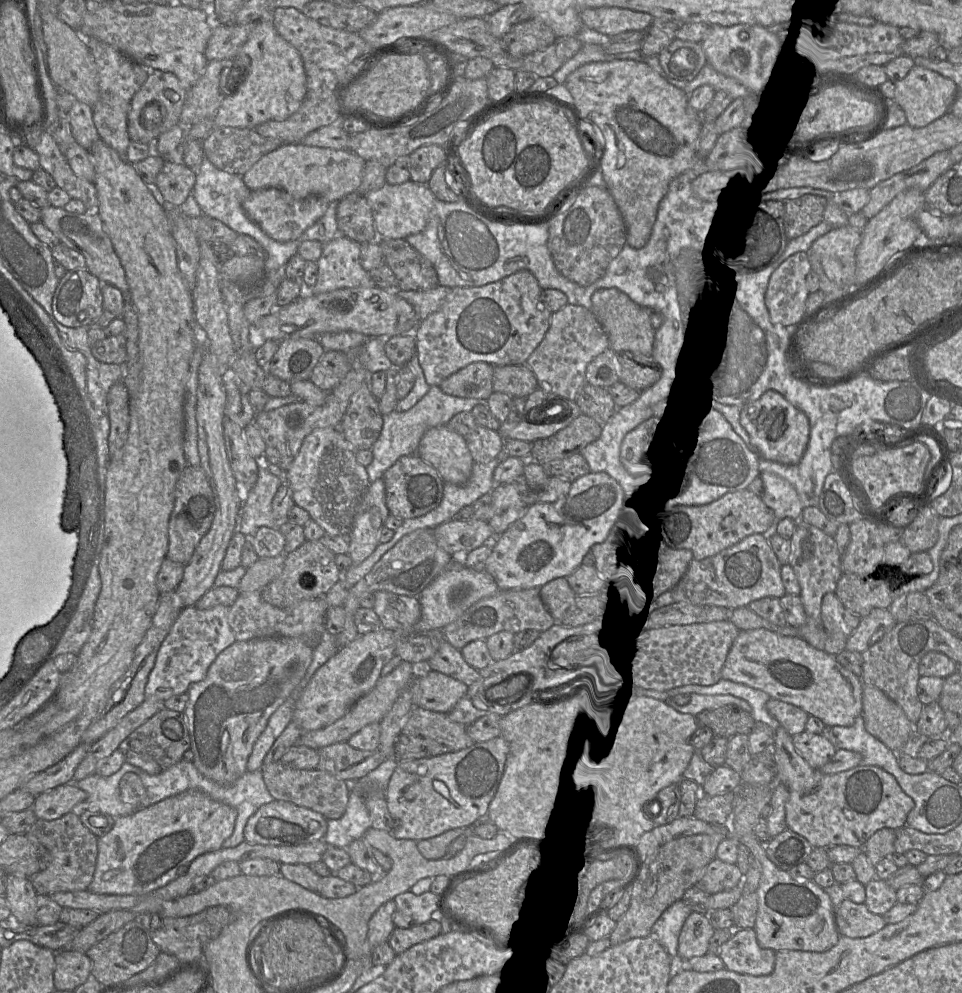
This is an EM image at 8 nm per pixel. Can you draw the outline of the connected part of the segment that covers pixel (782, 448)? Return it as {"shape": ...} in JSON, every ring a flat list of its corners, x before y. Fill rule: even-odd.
{"shape":[[766,391,758,400,743,405,740,423,751,443,766,460,786,465,798,464,807,448,810,426,807,416,776,391]]}

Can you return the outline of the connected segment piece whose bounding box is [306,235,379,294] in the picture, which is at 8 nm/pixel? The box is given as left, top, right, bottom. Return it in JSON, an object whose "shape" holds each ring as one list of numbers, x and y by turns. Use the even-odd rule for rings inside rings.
{"shape":[[344,235,322,243,322,254,317,260,317,281,306,291,320,294,340,288,379,287,361,265,360,247]]}

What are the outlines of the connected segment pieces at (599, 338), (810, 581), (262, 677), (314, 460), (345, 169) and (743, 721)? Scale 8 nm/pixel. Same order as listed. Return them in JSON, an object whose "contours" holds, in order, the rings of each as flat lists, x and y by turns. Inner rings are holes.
{"contours":[[[567,303,552,313,549,329,527,359,526,365,534,372,540,388,562,399,575,401,586,383,587,365,609,347,608,336,593,311]],[[802,519,796,521,795,530,789,541,791,545,789,564,797,577,800,586,799,596,807,616,806,623,797,629,798,636,814,648,824,650,828,634,821,620,821,603,826,593,835,592,843,574,842,552,832,536]],[[297,637,235,641,210,665,206,677,193,683,183,712,189,730,193,762,206,778,231,785,247,771,255,742,270,716,304,678,313,648]],[[318,428,305,437,297,456,285,471,284,479,293,492,295,505,305,509,310,518,330,536,350,534,355,512,370,484,366,467,357,462,355,453,356,450,339,428]],[[301,143,283,144,260,158,243,176,243,182,254,191,278,188,297,199,320,196,329,203,337,203,357,192,366,161,349,150,335,150,306,146]],[[735,705,704,710,695,717,697,726,705,726,714,735,727,739,738,734,749,735,756,723,751,713]]]}

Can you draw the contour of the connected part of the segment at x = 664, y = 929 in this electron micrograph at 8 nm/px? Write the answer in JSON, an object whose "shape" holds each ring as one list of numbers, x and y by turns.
{"shape":[[681,899,669,906,658,918,651,930,654,936,677,961,678,938,685,920,692,912]]}

